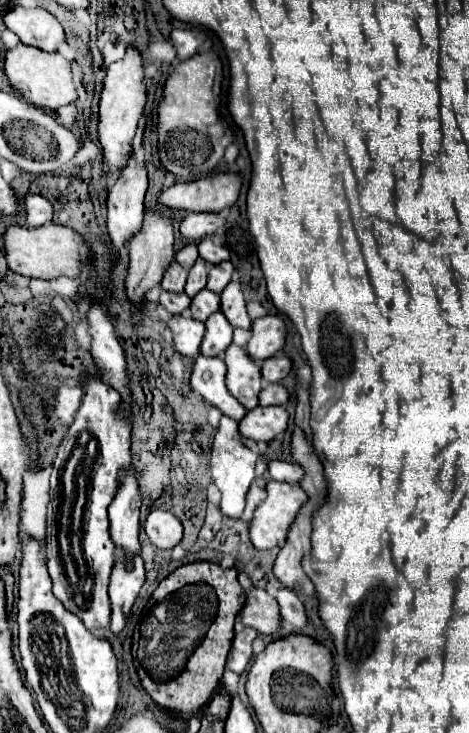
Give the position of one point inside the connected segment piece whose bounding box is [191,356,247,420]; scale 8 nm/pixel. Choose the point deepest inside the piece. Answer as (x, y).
(208, 378)

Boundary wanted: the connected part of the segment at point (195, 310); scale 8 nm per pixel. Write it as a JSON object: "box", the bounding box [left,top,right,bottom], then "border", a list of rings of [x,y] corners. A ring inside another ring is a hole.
{"box":[189,288,219,322],"border":[[[203,288],[191,302],[189,306],[189,312],[193,318],[205,322],[209,318],[209,314],[217,312],[219,310],[219,296],[207,288]]]}

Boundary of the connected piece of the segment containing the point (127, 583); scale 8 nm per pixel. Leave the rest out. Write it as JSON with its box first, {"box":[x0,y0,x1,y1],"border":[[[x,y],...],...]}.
{"box":[109,556,145,634],"border":[[[137,556],[137,562],[133,570],[127,570],[121,566],[121,562],[115,564],[113,574],[111,574],[111,584],[109,584],[109,598],[111,598],[111,632],[119,634],[125,624],[127,616],[131,612],[131,606],[137,600],[137,594],[145,582],[145,568],[141,556]]]}

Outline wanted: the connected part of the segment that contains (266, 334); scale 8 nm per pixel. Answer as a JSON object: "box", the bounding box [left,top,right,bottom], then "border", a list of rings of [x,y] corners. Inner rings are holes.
{"box":[247,316,287,362],"border":[[[263,316],[253,320],[253,338],[247,344],[249,356],[257,362],[263,362],[275,356],[287,338],[287,326],[281,316]]]}

